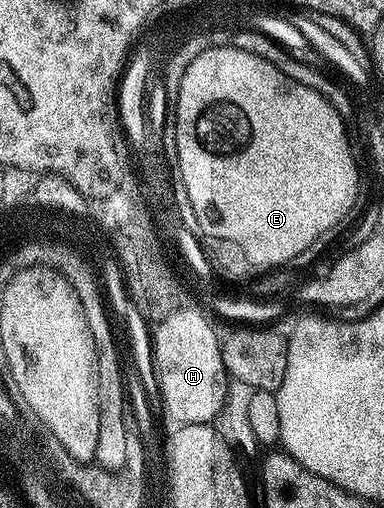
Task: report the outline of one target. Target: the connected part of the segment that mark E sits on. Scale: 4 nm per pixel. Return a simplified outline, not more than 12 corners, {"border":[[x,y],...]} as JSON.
{"border":[[232,45],[175,104],[191,208],[284,268],[357,207],[342,112]]}

